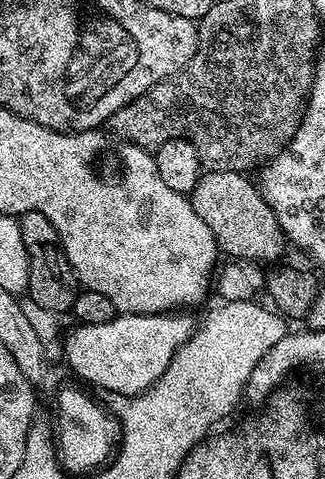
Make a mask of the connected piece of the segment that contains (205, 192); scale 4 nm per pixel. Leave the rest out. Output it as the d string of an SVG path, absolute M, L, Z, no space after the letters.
M211 170L202 173L191 195L195 212L203 219L203 224L211 228L218 251L230 254L230 259L245 260L254 254L261 262L273 262L287 247L285 233L281 231L279 220L261 195L258 183L241 172L219 172Z

